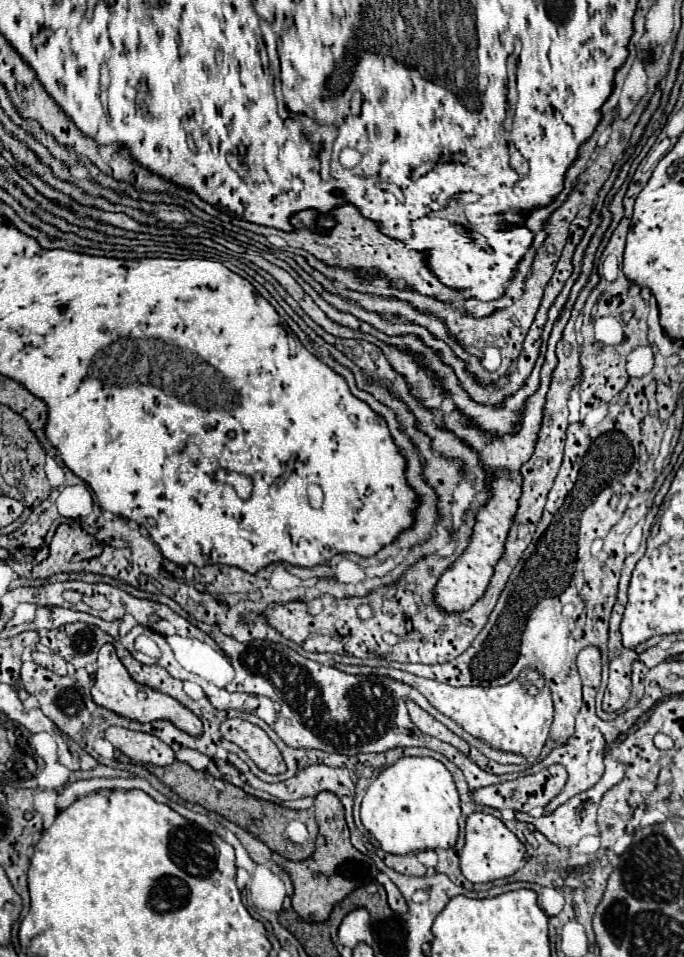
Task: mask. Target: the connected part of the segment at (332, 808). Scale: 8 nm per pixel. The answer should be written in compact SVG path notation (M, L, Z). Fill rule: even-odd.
M320 792L316 796L316 822L318 822L318 840L316 840L316 852L312 858L302 862L292 862L282 858L280 854L272 854L272 860L284 868L294 884L294 896L292 896L292 908L296 914L300 914L306 922L324 922L332 908L342 902L352 890L370 884L378 870L374 866L374 860L362 852L358 852L348 834L348 826L344 820L344 806L340 804L338 796L332 792Z

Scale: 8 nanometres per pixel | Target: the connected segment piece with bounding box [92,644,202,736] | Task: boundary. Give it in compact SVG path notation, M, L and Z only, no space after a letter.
M104 644L98 652L98 670L94 674L94 686L92 686L92 700L102 706L108 708L128 720L136 720L136 722L154 722L154 720L168 720L172 722L176 728L180 728L182 732L190 734L190 736L200 736L202 734L202 722L198 720L198 716L194 712L190 712L186 706L182 706L178 700L174 700L168 694L156 692L148 686L138 686L128 670L124 668L124 664L120 662L120 658L116 656L116 650L112 644Z

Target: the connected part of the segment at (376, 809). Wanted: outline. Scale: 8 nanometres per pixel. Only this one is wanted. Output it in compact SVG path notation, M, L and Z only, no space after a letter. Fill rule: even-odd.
M402 757L396 764L382 770L364 794L360 808L362 824L378 842L384 852L390 854L412 854L420 850L452 848L458 840L460 820L460 798L446 766L431 757Z

